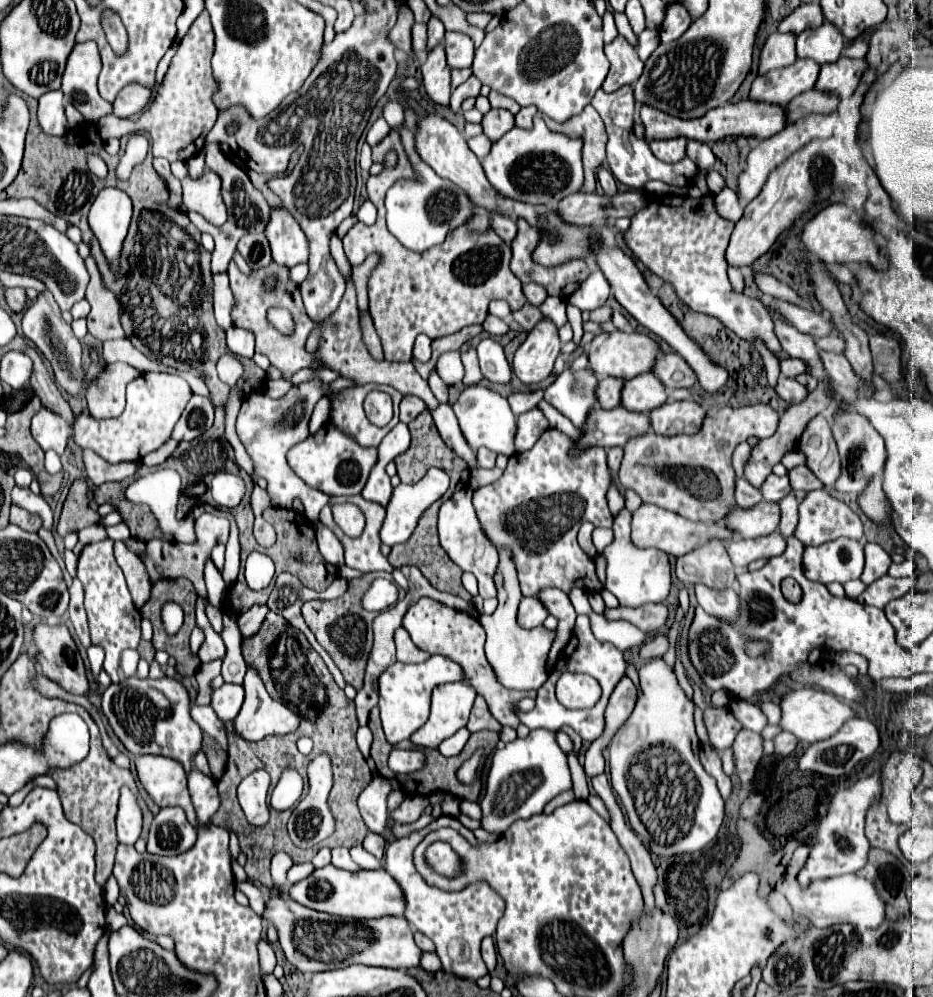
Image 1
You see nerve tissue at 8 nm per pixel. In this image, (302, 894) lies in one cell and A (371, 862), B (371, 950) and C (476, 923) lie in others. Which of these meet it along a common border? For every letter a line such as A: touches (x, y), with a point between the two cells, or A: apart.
A: touches (371, 869)
B: touches (341, 916)
C: touches (400, 888)

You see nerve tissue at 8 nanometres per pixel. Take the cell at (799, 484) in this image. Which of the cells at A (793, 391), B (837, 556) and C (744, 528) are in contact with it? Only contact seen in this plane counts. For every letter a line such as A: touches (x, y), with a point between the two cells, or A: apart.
A: apart
B: apart
C: apart

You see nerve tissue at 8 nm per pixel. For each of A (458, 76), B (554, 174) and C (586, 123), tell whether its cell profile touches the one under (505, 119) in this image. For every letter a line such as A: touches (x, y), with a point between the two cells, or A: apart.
A: apart
B: touches (504, 134)
C: apart

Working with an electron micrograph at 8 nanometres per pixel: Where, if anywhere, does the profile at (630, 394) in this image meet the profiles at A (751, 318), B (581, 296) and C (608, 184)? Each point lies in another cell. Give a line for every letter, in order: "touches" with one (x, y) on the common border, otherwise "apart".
A: apart
B: apart
C: apart

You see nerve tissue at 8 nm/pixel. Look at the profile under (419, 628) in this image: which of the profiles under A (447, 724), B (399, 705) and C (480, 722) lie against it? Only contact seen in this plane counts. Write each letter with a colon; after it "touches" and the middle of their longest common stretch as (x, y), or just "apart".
A: touches (471, 687)
B: touches (454, 662)
C: touches (490, 711)

